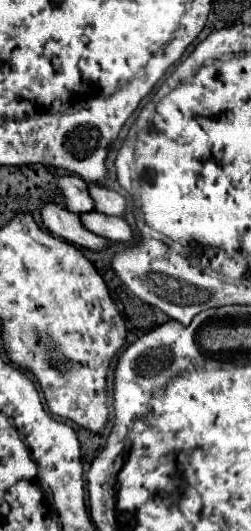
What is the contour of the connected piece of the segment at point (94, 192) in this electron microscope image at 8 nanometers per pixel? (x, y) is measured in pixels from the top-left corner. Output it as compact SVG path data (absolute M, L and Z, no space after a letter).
M89 184L91 198L95 202L95 210L111 216L121 216L125 212L125 198L109 188L103 188L99 184Z

